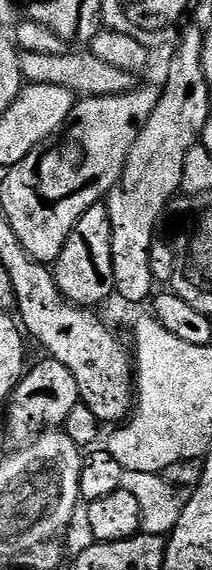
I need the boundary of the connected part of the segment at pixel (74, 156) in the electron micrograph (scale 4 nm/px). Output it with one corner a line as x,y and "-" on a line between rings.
77,92
71,95
71,109
65,115
68,122
73,127
73,137
69,138
59,149
47,152
37,163
37,187
31,187
31,191
37,191
37,197
41,199
41,203
47,207
55,207
55,215
57,215
57,207
59,207
59,223
61,217
65,219
65,223
71,223
70,232
76,231
79,219
85,211
96,206
101,200
113,192
120,184
120,174
117,170
123,171
129,164
131,151
134,145
137,126
146,122
146,117
139,117
135,113
129,113
133,107
127,105
126,94
92,94
81,95

